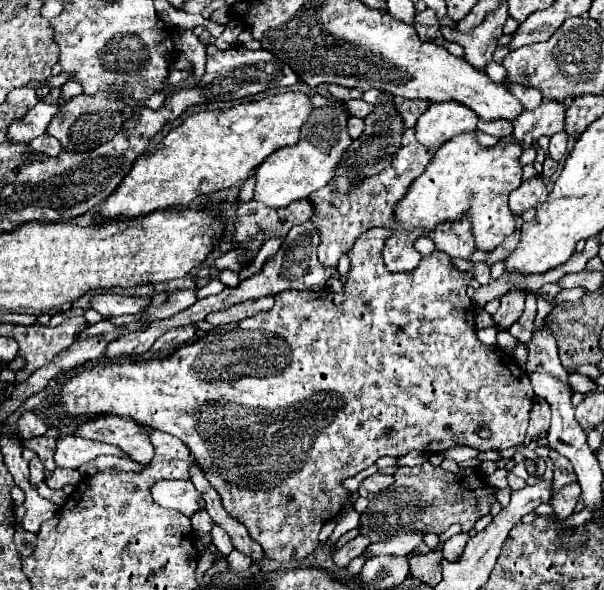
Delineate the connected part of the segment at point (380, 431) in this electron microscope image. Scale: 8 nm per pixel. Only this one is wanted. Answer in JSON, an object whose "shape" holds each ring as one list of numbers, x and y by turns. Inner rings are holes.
{"shape":[[372,228,370,232,362,234,352,252,348,254,352,260,352,268,348,272,348,282,344,284,346,294,314,294,314,292,300,292,300,290,284,290,276,294,276,304,270,312,256,314,252,318,232,322,218,326,216,330,208,332,204,338,198,338,192,344,180,346,174,354,166,358,150,358,150,360,120,360,104,366,94,366,94,368,84,368,78,374,70,376,60,388,60,392,52,398,50,406,54,412,44,412,46,414,46,424,50,428,56,426,56,420,62,422,64,418,76,418,76,416,124,416,132,418,134,422,160,430,160,432,170,432,178,436,194,454,198,464,202,466,208,482,218,490,222,504,226,512,242,522,254,542,258,542,264,550,264,554,272,560,278,562,292,562,292,560,304,560,314,552,318,546,318,534,320,528,328,522,334,520,342,508,344,502,350,498,350,490,342,488,342,482,346,478,356,476,358,472,366,470,372,466,380,456,392,456,400,458,408,454,410,450,420,450,420,452,446,452,448,448,454,446,474,446,478,450,504,450,512,448,524,442,526,438,526,428,528,428,528,414,534,404,534,392,530,388,530,378,528,374,518,366,518,362,502,352,500,348,490,348,484,346,476,334,474,334,474,302,468,298,466,288,472,276,456,270,452,266,452,258,446,256,444,252,434,250,428,258,422,258,418,268,412,272,400,274,400,272,390,272,384,266,382,260,382,248,386,238,390,236,388,228],[206,404,242,404,242,408,258,408,258,412,202,412],[478,426,490,426,492,436,488,440,482,440,476,430]]}

